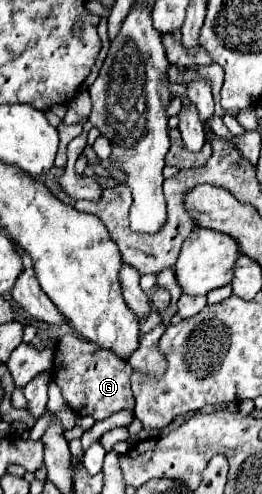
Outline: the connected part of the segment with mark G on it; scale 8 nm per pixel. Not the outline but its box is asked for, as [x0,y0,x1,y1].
[54,334,134,420]

